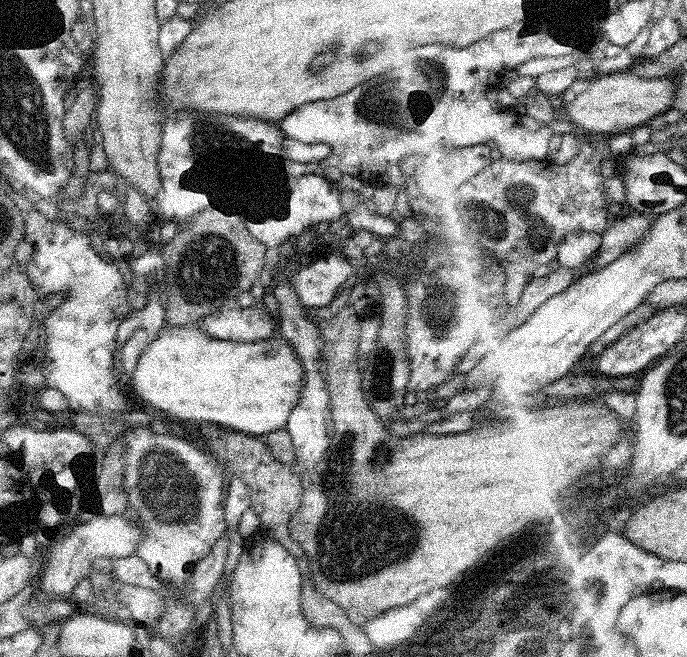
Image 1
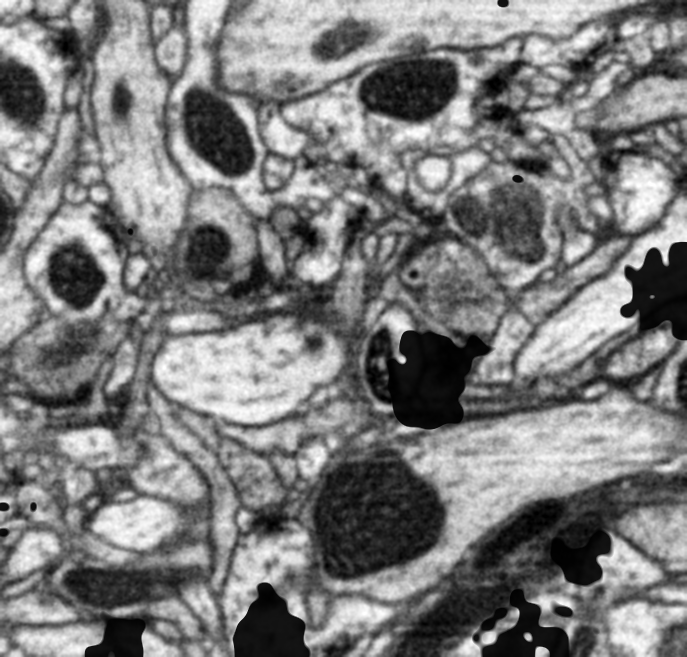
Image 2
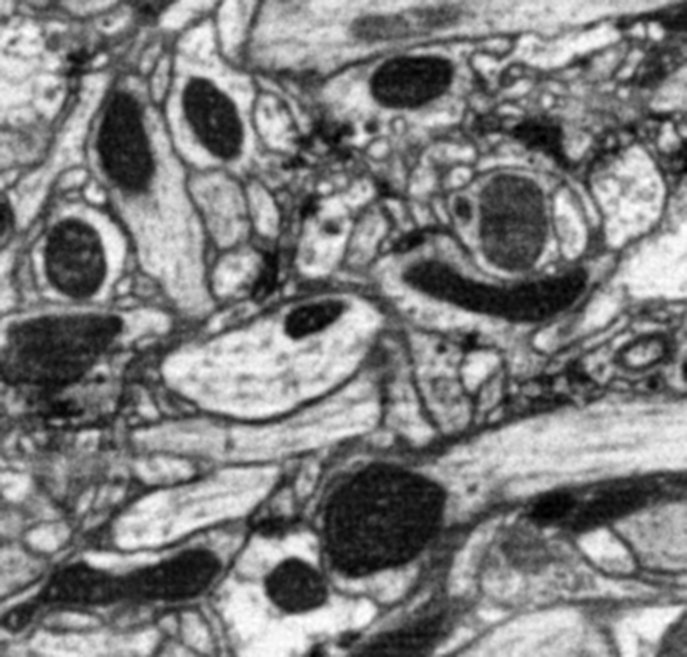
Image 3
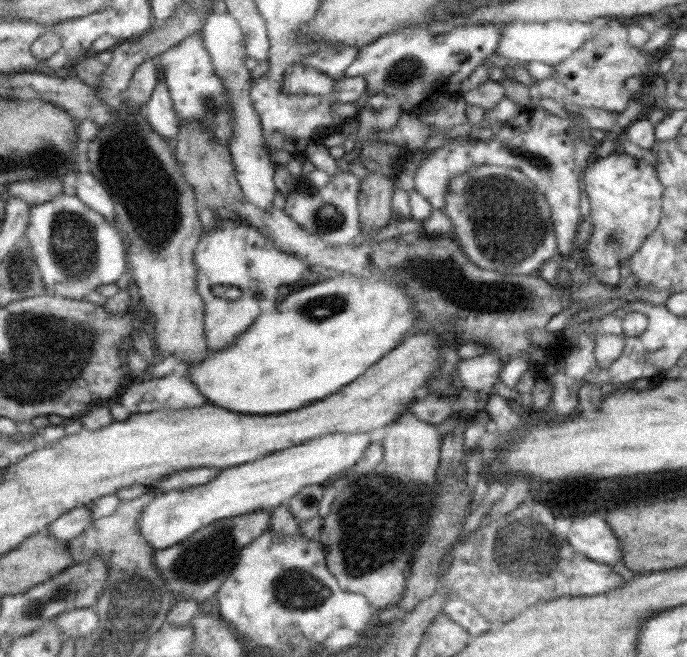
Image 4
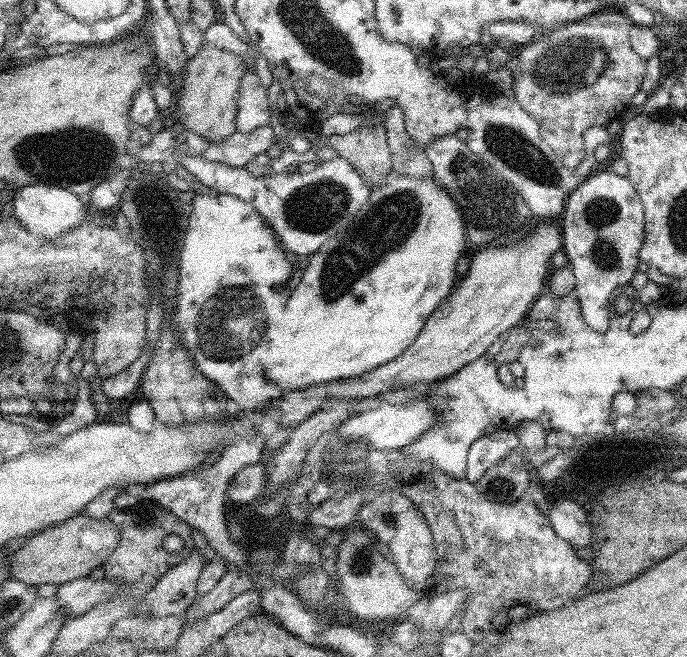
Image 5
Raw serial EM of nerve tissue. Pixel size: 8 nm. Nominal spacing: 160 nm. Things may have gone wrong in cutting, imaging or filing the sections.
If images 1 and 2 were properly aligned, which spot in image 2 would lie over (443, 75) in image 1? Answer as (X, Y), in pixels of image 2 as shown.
(446, 82)

